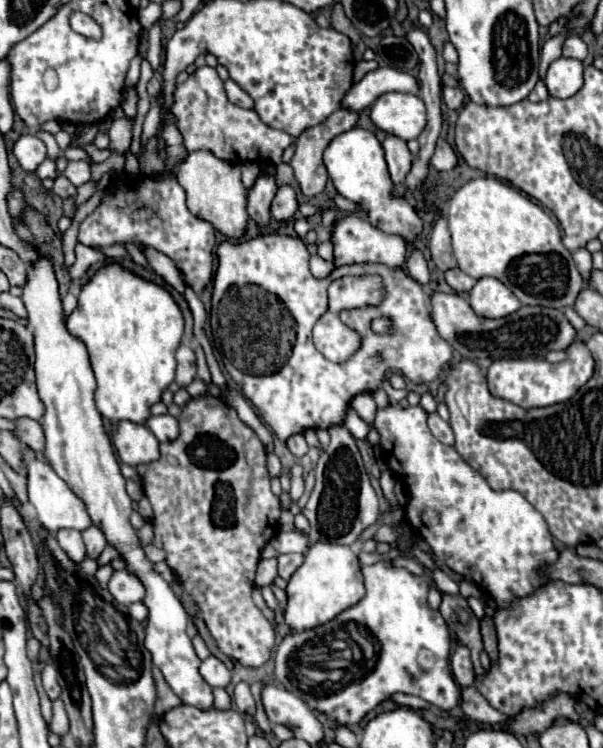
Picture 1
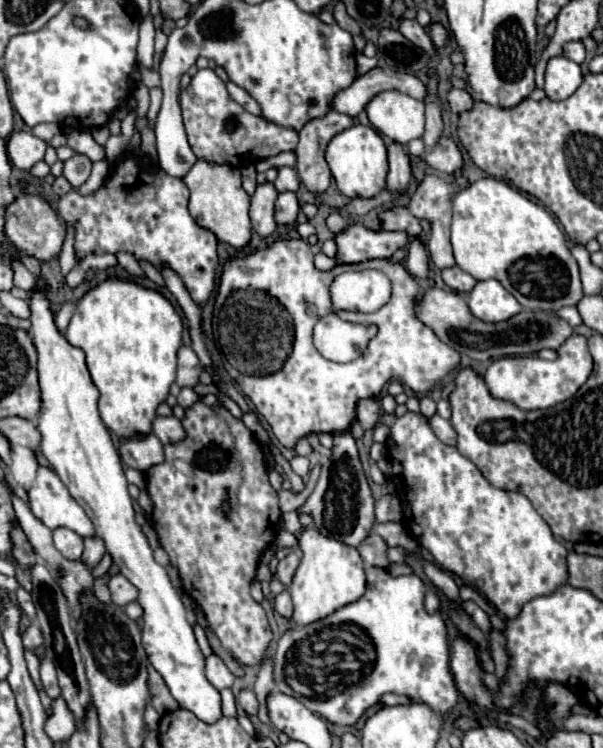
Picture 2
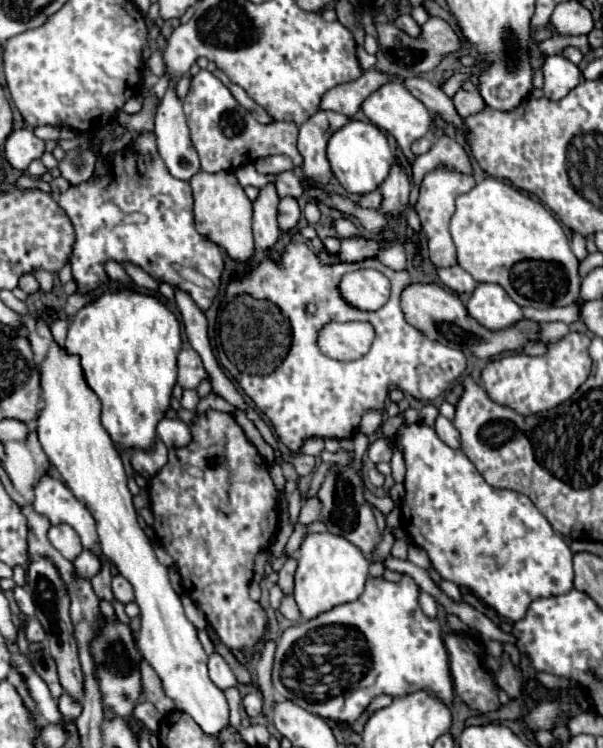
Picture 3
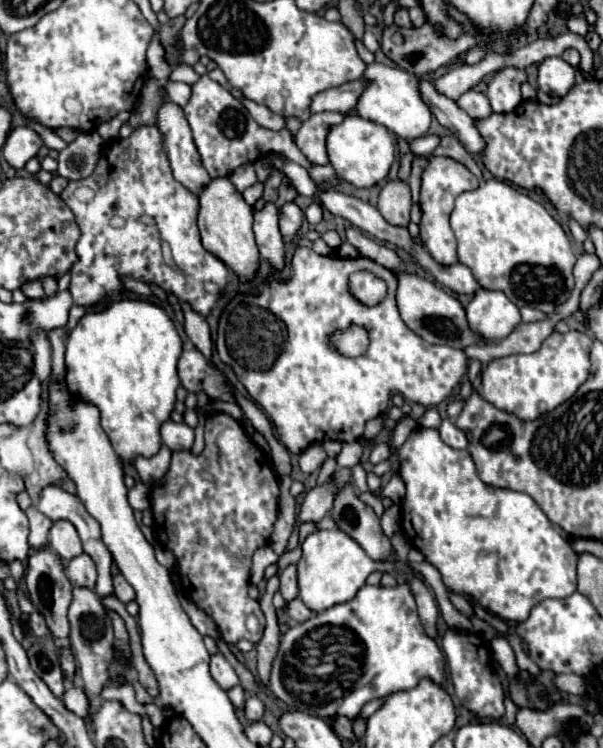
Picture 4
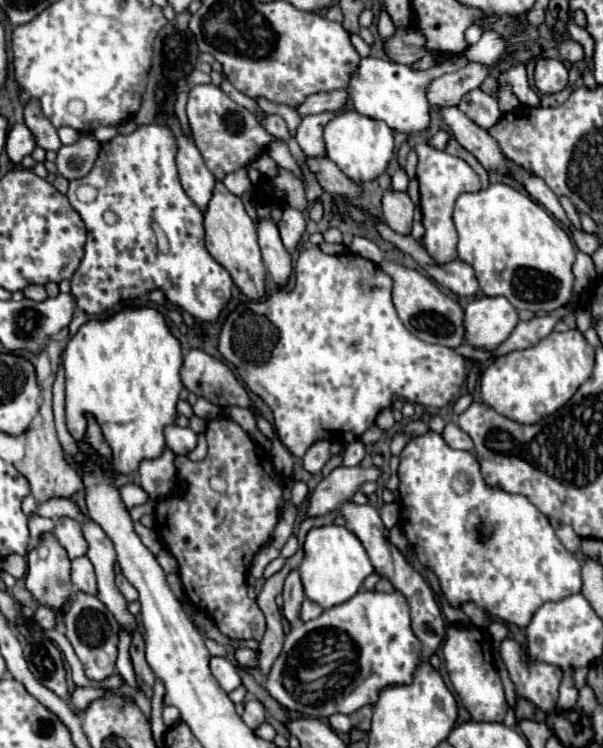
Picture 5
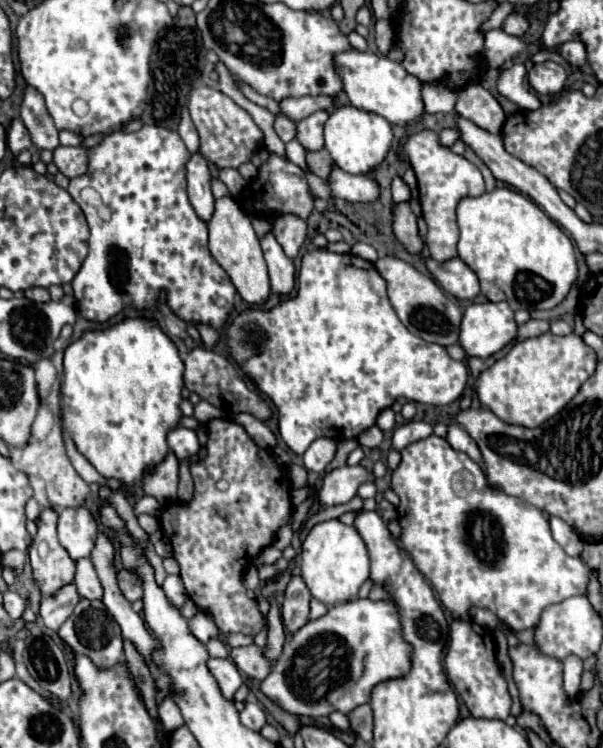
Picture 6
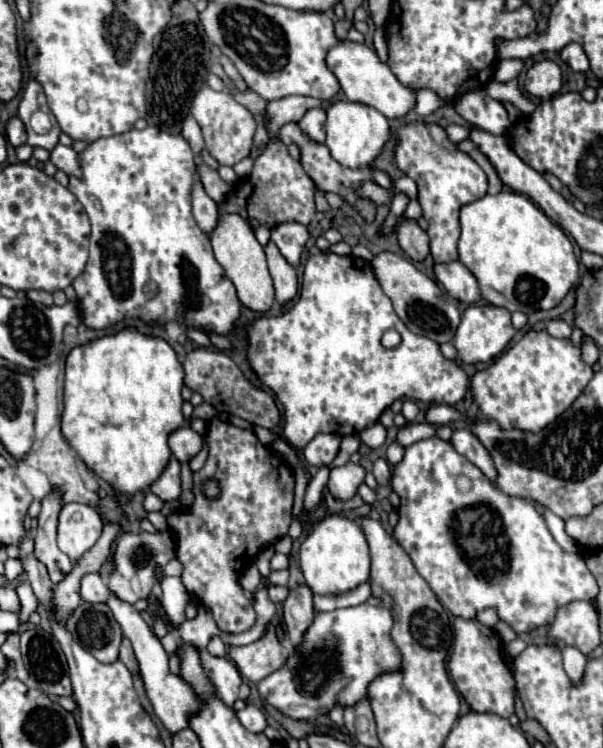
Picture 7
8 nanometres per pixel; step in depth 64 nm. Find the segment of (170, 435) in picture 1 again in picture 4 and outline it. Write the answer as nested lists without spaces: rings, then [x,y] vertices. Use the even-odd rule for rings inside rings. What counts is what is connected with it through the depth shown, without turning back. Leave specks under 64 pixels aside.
[[[168,420],[162,424],[162,442],[170,450],[190,450],[194,444],[194,430],[186,424],[176,424]]]

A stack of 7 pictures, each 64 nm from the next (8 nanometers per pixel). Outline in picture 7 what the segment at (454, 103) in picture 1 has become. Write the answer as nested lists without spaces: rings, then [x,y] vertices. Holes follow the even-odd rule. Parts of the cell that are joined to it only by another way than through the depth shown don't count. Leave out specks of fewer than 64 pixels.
[[[470,90],[462,94],[456,100],[454,108],[466,122],[494,136],[502,136],[510,128],[508,112],[502,106],[502,102],[492,100],[484,90]]]

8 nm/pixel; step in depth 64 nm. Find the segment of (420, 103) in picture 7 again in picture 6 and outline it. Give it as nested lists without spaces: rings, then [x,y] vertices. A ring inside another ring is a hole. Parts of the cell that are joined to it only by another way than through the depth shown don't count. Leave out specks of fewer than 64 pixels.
[[[424,84],[422,86],[422,102],[426,114],[436,112],[452,112],[458,98],[458,90],[452,90],[448,84]]]

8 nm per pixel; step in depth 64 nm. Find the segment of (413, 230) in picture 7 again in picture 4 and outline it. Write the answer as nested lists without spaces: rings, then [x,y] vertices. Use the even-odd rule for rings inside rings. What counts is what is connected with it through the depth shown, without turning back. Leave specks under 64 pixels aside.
[[[402,180],[388,182],[378,198],[378,212],[392,226],[408,226],[410,224],[410,188]]]

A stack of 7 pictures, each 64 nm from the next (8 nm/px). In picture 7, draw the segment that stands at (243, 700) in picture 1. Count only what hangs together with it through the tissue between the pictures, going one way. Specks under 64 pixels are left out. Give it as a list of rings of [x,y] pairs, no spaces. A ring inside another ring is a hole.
[[[248,704],[244,710],[238,710],[236,712],[240,724],[248,730],[248,732],[264,732],[264,728],[268,726],[266,724],[266,718],[264,718],[264,712],[252,704]]]

